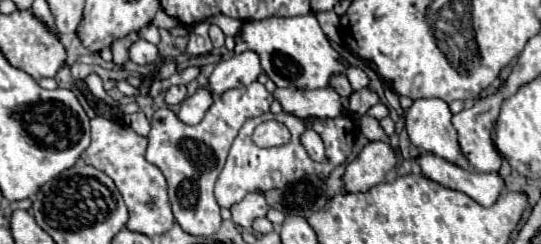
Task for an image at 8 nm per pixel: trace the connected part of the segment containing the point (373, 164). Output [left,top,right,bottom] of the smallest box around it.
[343,142,397,194]

